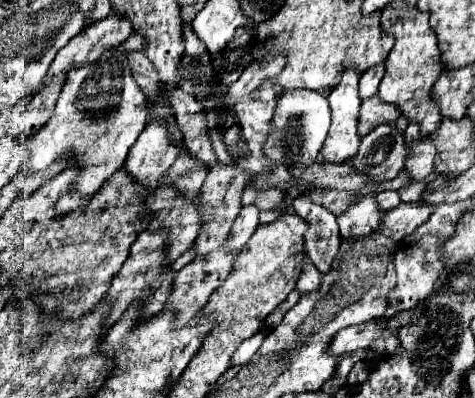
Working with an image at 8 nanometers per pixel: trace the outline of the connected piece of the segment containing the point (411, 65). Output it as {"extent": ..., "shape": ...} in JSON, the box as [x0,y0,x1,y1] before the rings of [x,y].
{"extent":[378,5,442,137],"shape":[[[388,5],[382,11],[382,31],[394,37],[394,47],[390,51],[390,57],[386,59],[386,71],[380,83],[378,97],[384,103],[396,105],[400,115],[408,117],[410,123],[416,123],[422,137],[428,137],[438,129],[442,121],[438,105],[434,105],[430,97],[432,85],[442,75],[442,59],[436,33],[430,29],[426,13],[418,13],[418,9],[410,5]]]}

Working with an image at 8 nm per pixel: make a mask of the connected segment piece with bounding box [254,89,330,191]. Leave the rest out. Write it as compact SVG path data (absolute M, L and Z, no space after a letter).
M300 89L298 93L282 95L278 99L270 139L264 147L266 157L270 157L270 161L278 163L278 167L270 173L256 175L258 185L254 185L254 189L258 189L258 191L272 189L278 183L290 181L290 177L298 177L298 173L306 171L306 167L318 159L322 143L328 135L328 127L330 127L330 107L328 107L326 97L322 97L320 93L314 93L314 91L308 91L308 89Z

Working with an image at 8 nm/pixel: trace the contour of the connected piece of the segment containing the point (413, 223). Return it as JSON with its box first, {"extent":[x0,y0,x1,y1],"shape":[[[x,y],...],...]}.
{"extent":[378,203,434,243],"shape":[[[400,203],[396,209],[384,213],[378,231],[390,237],[394,243],[398,243],[402,241],[402,237],[410,235],[418,225],[422,225],[432,211],[434,207],[424,203]]]}

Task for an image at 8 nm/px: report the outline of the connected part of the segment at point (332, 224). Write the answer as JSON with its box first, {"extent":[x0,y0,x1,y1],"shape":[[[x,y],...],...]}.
{"extent":[292,195,340,273],"shape":[[[306,195],[296,197],[292,201],[292,207],[302,219],[308,221],[308,229],[304,233],[304,249],[308,253],[308,259],[318,267],[320,273],[328,273],[340,249],[336,217],[324,207],[310,201]]]}

